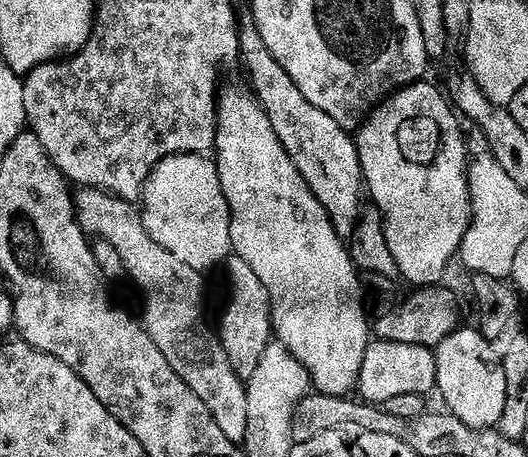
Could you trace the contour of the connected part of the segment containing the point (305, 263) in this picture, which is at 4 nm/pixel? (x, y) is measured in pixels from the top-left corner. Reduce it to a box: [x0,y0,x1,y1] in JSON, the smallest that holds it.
[214,86,370,398]

